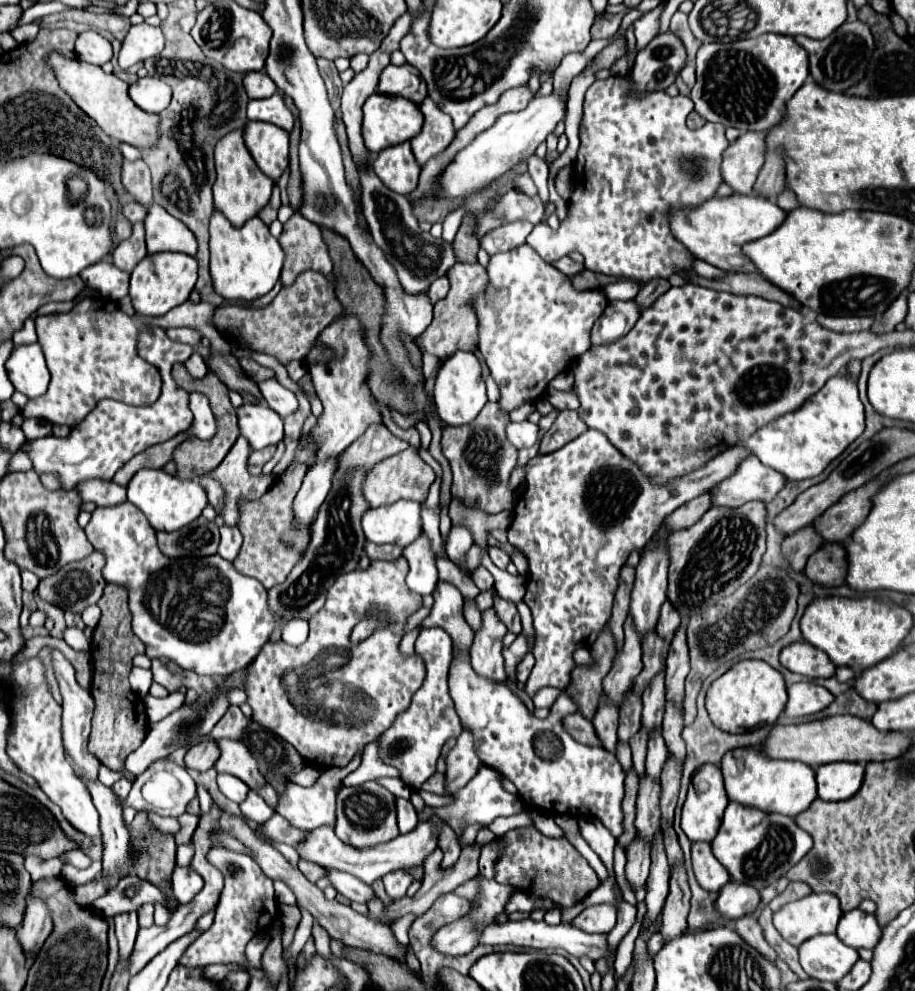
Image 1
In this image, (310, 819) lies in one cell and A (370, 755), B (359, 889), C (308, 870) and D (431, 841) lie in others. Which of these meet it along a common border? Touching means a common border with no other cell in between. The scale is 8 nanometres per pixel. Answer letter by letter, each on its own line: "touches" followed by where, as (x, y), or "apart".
A: touches (354, 769)
B: apart
C: apart
D: touches (322, 825)

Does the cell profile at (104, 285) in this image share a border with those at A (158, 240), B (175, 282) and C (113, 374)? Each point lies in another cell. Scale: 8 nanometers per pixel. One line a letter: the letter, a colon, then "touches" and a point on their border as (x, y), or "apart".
A: apart
B: touches (128, 283)
C: touches (107, 297)

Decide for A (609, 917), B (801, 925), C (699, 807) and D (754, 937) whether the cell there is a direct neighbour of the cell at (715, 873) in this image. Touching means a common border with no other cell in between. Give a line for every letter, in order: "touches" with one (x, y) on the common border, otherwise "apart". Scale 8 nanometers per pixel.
A: apart
B: apart
C: touches (702, 841)
D: apart

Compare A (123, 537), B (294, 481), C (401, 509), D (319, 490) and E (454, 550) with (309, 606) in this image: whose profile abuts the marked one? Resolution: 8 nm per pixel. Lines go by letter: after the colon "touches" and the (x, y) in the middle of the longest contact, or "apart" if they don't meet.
A: touches (278, 614)
B: touches (295, 564)
C: touches (361, 525)
D: touches (330, 486)
E: apart

